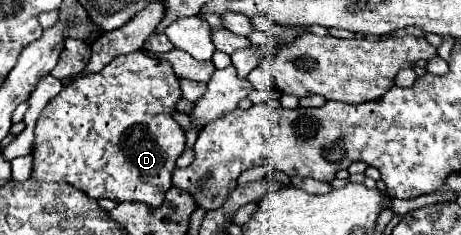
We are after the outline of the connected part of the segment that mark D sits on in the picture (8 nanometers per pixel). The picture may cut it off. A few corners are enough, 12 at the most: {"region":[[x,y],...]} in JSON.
{"region":[[117,55],[43,109],[37,181],[159,207],[185,149],[169,61]]}

